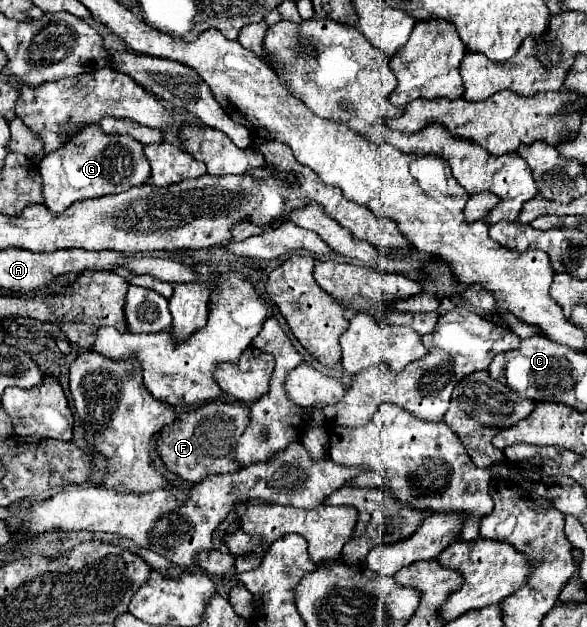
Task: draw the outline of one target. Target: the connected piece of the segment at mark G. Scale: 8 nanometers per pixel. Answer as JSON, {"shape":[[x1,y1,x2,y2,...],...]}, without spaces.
{"shape":[[88,124,86,128,82,128,74,138,70,138,64,146,60,146,58,150,46,154,40,164,38,170,42,174,44,180,44,204,48,206,48,210,52,214,62,214,70,204,78,202,78,200,88,200,88,198,100,198,100,196,108,196,108,194,120,194,124,190,130,190,134,186,144,186,148,184,150,178,150,164,142,152,142,144,136,142,130,136,106,136,102,132,98,132,96,124]]}

